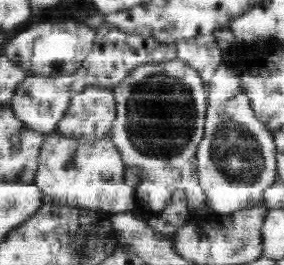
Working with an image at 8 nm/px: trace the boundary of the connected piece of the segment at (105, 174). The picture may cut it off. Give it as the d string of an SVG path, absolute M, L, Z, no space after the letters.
M57 132L45 137L37 161L37 179L33 182L45 191L49 201L70 207L104 210L111 215L135 211L136 191L125 183L126 165L121 153L113 146L111 135L95 141L77 140L76 137L61 136Z

